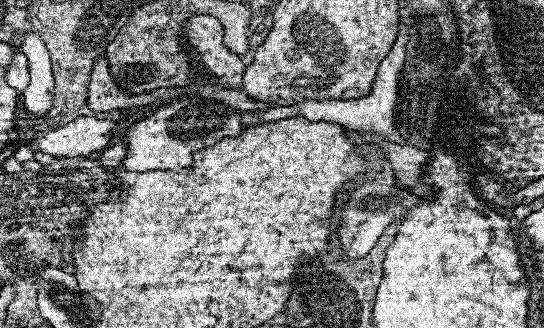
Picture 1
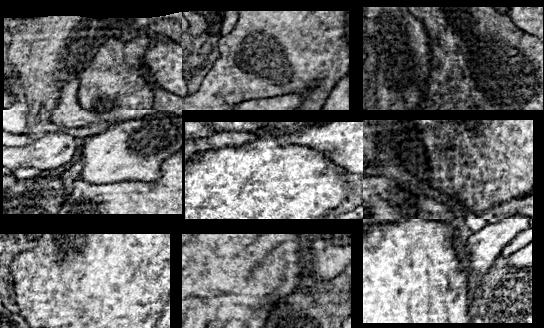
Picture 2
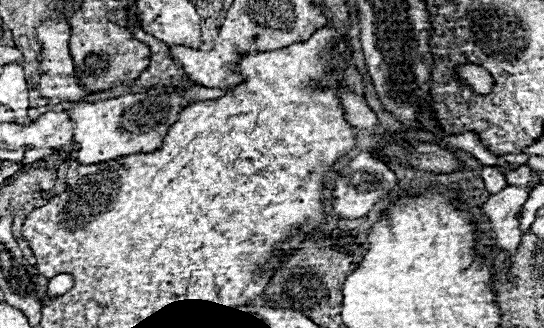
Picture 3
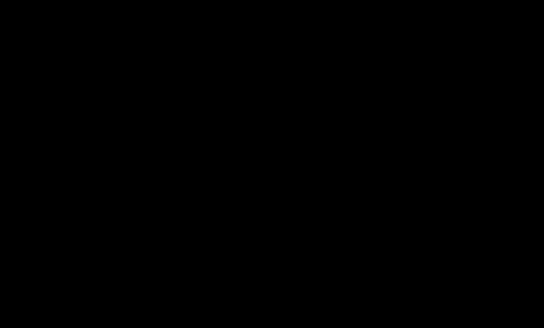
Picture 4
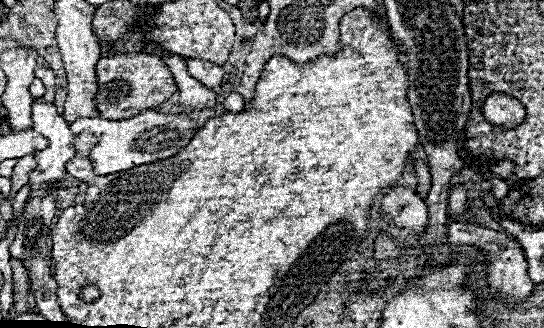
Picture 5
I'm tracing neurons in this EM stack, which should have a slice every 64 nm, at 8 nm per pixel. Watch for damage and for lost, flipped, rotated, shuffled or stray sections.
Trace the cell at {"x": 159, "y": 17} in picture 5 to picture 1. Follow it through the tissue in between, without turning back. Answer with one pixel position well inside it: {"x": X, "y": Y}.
{"x": 205, "y": 33}

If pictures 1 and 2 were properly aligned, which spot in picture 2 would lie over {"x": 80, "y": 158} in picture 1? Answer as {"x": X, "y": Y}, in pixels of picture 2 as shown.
{"x": 47, "y": 170}

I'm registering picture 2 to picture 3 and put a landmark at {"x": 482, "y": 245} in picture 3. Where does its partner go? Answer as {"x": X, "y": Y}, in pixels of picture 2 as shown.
{"x": 454, "y": 281}

